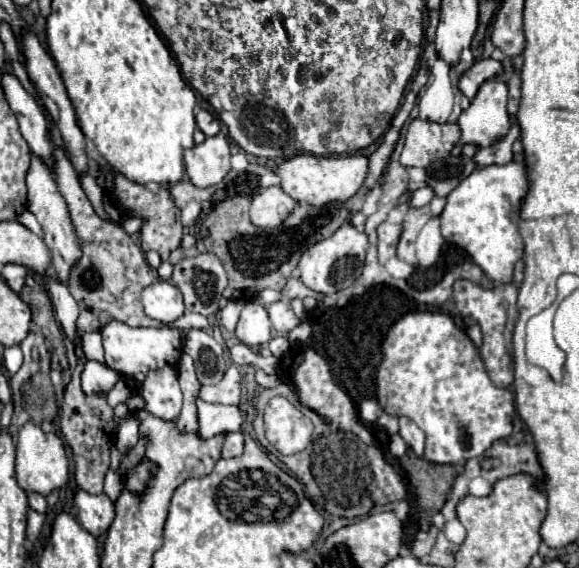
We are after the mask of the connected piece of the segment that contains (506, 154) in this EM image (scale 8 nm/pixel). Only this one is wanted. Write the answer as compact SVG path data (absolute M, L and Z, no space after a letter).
M513 123L509 133L501 141L489 145L487 149L479 149L475 153L475 157L473 157L475 163L479 163L479 167L487 167L487 165L495 165L495 163L503 165L510 162L514 156L512 146L519 139L519 135L521 135L521 129L517 123Z

